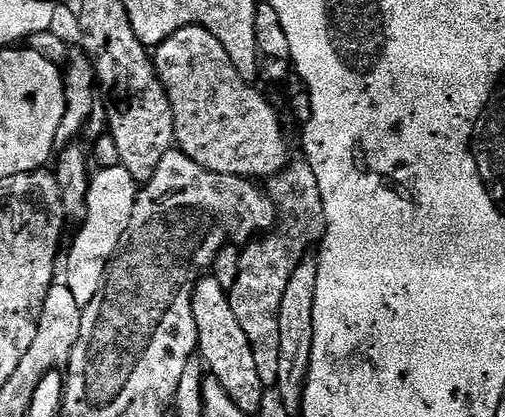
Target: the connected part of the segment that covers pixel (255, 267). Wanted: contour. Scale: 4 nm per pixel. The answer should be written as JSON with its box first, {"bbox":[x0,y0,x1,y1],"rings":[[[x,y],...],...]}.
{"bbox":[228,160,326,388],"rings":[[[304,160],[291,161],[279,174],[273,174],[265,183],[264,191],[276,208],[278,223],[265,236],[245,243],[240,256],[240,276],[236,276],[236,284],[232,284],[228,293],[232,310],[252,346],[260,380],[266,388],[274,388],[278,384],[280,364],[280,300],[284,297],[284,288],[288,288],[288,280],[292,280],[292,272],[296,272],[303,258],[313,251],[310,249],[323,241],[326,219],[316,172],[312,172]]]}

